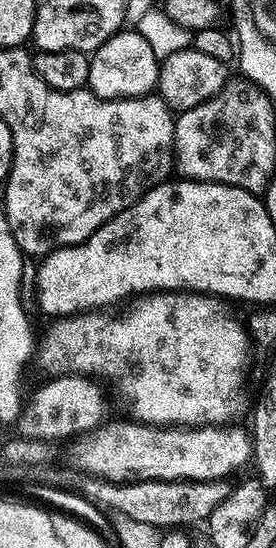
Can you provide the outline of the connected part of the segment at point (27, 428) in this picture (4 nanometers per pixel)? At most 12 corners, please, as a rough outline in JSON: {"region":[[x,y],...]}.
{"region":[[91,376],[46,382],[18,422],[26,437],[60,443],[106,421]]}

